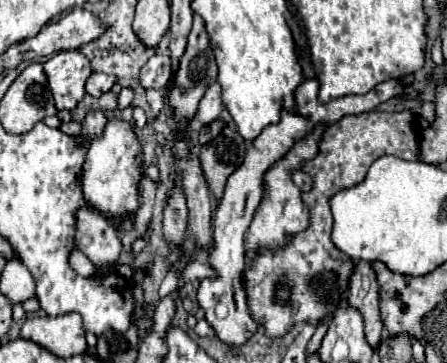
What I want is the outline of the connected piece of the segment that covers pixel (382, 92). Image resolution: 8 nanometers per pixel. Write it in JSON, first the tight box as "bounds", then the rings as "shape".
{"bounds":[198,79,402,345],"shape":[[[308,79],[294,91],[294,113],[286,111],[282,113],[280,121],[274,125],[268,125],[254,141],[252,147],[246,151],[244,163],[228,177],[224,195],[220,199],[220,205],[216,209],[214,217],[214,243],[208,255],[210,265],[218,271],[216,279],[204,279],[198,289],[198,303],[206,313],[206,321],[214,327],[216,335],[228,343],[228,345],[242,345],[250,339],[250,335],[256,333],[258,323],[250,317],[248,305],[246,305],[246,293],[242,289],[242,269],[244,269],[244,233],[254,217],[256,207],[262,201],[264,195],[264,173],[272,169],[276,161],[280,161],[296,141],[306,137],[314,125],[332,125],[334,121],[340,121],[344,115],[358,115],[364,111],[372,111],[376,105],[392,99],[394,95],[402,93],[402,83],[398,79],[384,81],[376,85],[368,95],[346,95],[332,99],[328,103],[318,101],[318,81]]]}

